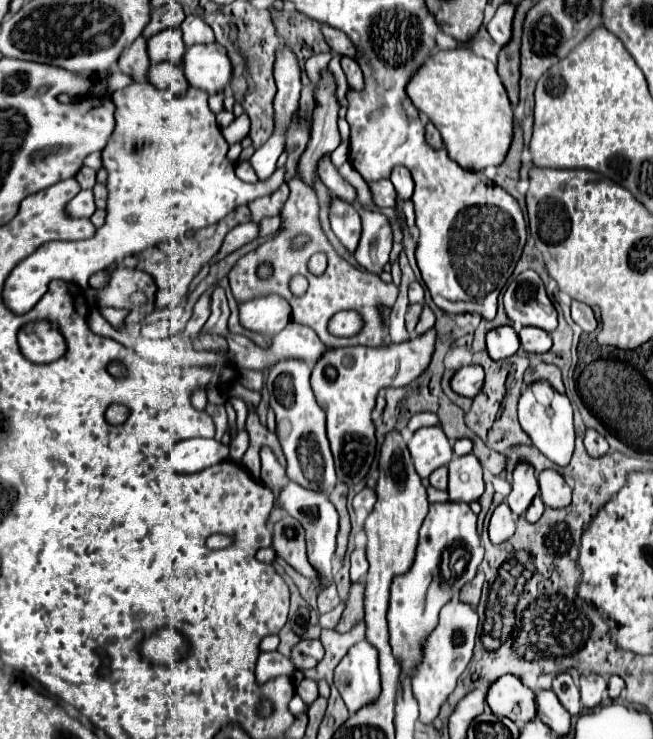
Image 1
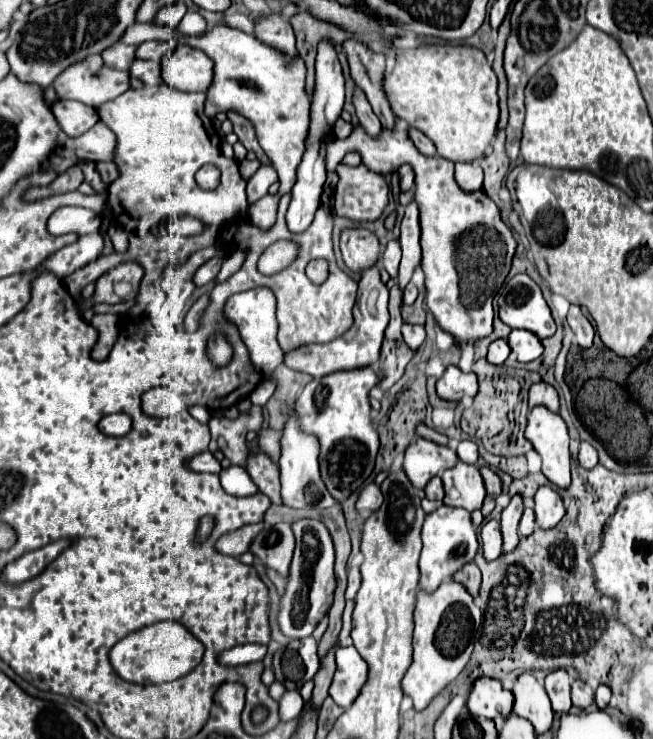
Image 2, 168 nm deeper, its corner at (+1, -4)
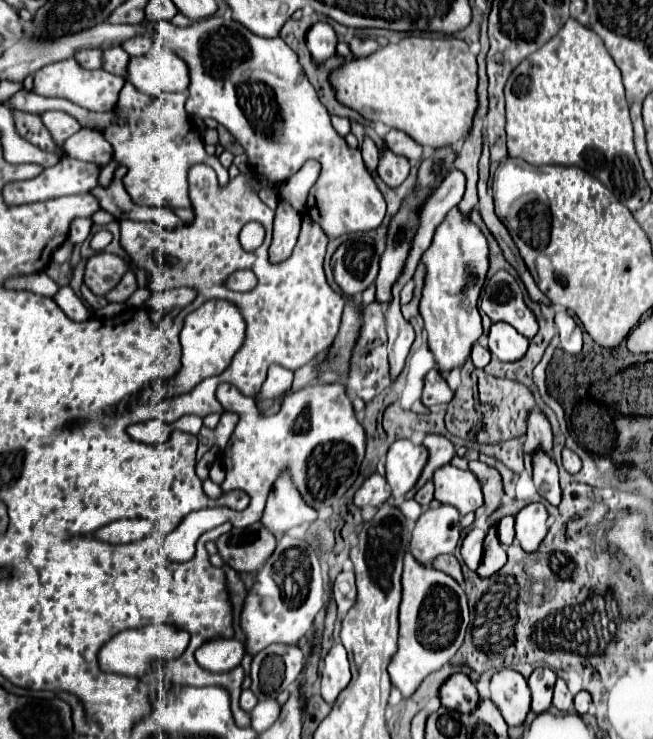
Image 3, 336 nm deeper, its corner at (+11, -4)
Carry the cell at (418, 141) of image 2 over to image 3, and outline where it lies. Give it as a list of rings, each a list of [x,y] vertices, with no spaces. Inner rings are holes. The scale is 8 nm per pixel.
[[[390,129],[390,131],[384,135],[384,141],[386,141],[386,145],[388,145],[388,149],[390,149],[392,153],[402,155],[402,157],[408,157],[410,165],[420,163],[420,159],[422,159],[422,147],[420,147],[412,137],[408,137],[406,133]]]

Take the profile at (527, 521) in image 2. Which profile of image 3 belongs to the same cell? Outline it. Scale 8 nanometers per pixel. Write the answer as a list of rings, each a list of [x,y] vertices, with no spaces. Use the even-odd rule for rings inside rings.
[[[512,515],[500,519],[498,537],[500,537],[500,543],[502,543],[504,547],[508,547],[508,545],[514,541],[514,517],[512,517]]]

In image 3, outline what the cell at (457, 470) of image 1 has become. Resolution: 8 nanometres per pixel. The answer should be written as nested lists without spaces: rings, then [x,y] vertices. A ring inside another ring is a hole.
[[[444,465],[434,473],[434,487],[434,499],[456,507],[460,515],[476,511],[482,505],[482,489],[472,471]]]

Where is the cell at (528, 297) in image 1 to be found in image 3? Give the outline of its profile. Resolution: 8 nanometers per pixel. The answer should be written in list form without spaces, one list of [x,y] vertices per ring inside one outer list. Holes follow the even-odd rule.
[[[498,271],[494,277],[490,277],[480,297],[480,307],[492,319],[492,323],[504,321],[528,339],[532,339],[538,333],[536,315],[526,305],[522,289],[510,273]]]

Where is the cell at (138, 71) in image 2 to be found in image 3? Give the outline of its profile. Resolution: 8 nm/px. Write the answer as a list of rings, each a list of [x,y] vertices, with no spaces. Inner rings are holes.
[[[112,47],[108,51],[104,51],[104,67],[108,73],[112,75],[120,75],[120,77],[128,77],[128,61],[130,55],[122,49],[122,47]]]

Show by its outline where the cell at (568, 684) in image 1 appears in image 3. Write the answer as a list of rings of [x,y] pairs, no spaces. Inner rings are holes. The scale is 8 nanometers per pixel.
[[[534,669],[534,673],[528,677],[528,685],[532,689],[532,711],[544,713],[552,707],[552,693],[554,693],[556,675],[552,669]]]

